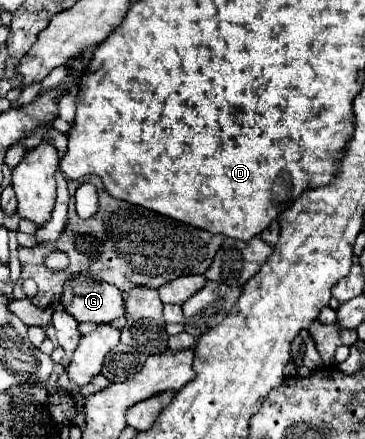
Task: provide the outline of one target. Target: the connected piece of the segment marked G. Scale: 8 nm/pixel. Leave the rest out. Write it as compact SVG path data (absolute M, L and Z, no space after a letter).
M88 274L70 276L64 284L62 306L78 322L106 324L126 314L122 292L104 280L94 280L94 276Z

